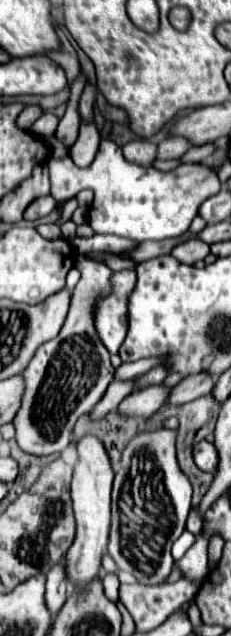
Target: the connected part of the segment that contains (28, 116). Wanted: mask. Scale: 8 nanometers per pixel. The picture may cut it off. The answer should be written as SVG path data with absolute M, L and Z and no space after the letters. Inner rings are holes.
M28 106L28 108L22 110L22 114L18 116L18 126L24 128L24 130L30 128L42 114L44 114L44 110L42 110L40 106Z

